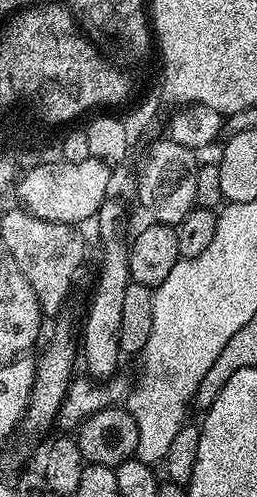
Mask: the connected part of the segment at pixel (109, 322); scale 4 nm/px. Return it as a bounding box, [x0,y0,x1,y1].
[81,236,132,382]

